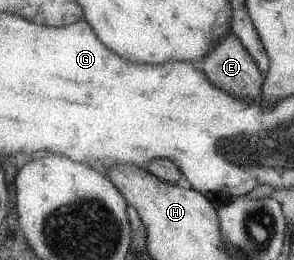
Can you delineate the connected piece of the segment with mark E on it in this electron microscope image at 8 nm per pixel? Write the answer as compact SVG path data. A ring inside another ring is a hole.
M235 33L220 40L220 43L205 57L200 67L209 77L211 84L217 85L217 88L225 90L231 96L241 98L241 100L249 100L249 102L261 98L266 81L265 76L257 66L256 60L251 56L249 49Z

